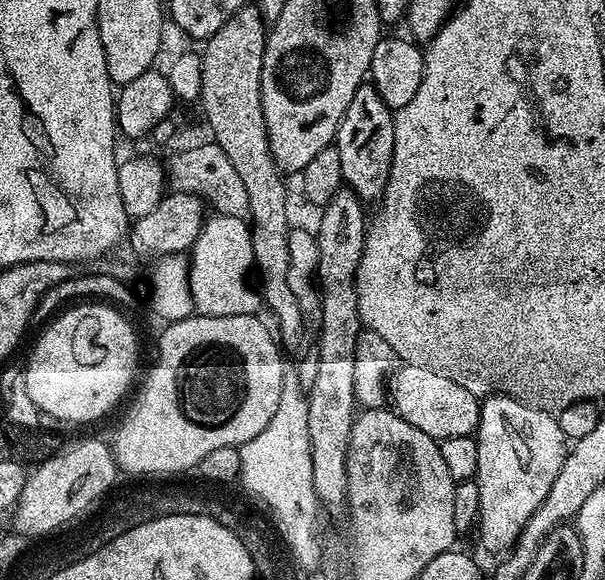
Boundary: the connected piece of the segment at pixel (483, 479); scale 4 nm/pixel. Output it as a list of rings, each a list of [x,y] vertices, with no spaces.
[[[493,395],[481,400],[480,422],[474,436],[478,447],[478,467],[474,479],[478,483],[480,541],[490,552],[503,554],[516,544],[530,515],[534,515],[542,499],[546,499],[546,491],[550,491],[554,479],[558,479],[558,471],[562,471],[564,456],[570,449],[562,427],[558,427],[553,414],[503,395]]]

